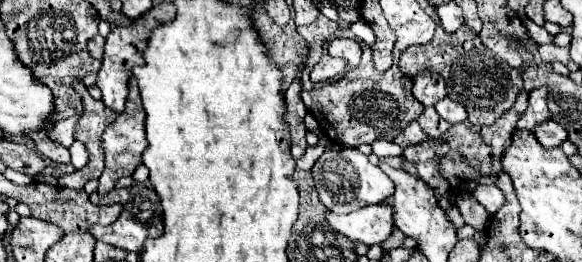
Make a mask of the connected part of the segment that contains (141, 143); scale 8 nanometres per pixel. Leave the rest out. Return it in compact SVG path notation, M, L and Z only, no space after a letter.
M132 76L128 82L128 100L126 100L126 108L122 114L118 114L118 118L114 120L114 124L110 124L104 130L102 136L102 148L106 154L106 168L100 176L100 186L98 186L98 194L106 194L114 188L116 180L122 176L130 176L134 172L134 168L142 162L142 152L146 148L146 134L144 134L144 110L142 110L142 100L140 100L140 90L136 86L136 78Z

